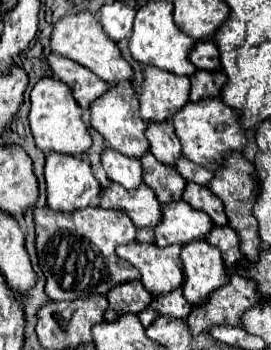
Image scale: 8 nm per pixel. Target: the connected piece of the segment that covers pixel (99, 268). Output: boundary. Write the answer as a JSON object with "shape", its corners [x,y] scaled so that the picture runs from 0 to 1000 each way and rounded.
{"shape":[[[332,589],[266,611],[221,611],[185,594],[133,594],[133,720],[148,766],[170,783],[170,840],[199,863],[317,846],[391,846],[421,817],[517,800],[517,777],[428,731],[428,703],[502,686],[502,646],[458,606]]]}

